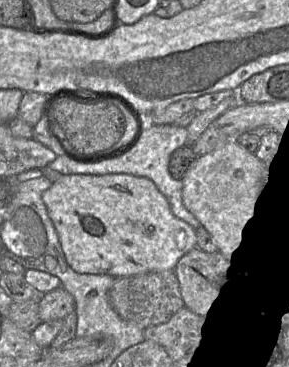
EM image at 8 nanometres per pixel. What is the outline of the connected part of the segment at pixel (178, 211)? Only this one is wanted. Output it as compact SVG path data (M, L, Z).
M150 124L143 132L135 147L113 158L99 163L84 164L73 161L63 154L58 155L53 162L48 164L48 166L51 169L60 172L62 175L105 175L125 173L139 177L146 177L152 180L159 191L166 197L172 213L177 218L185 221L197 230L200 226L202 226L202 224L190 211L185 208L183 204L183 182L181 180L174 179L169 171L169 161L171 155L176 149L187 143L187 136L187 127L176 126L173 124Z

